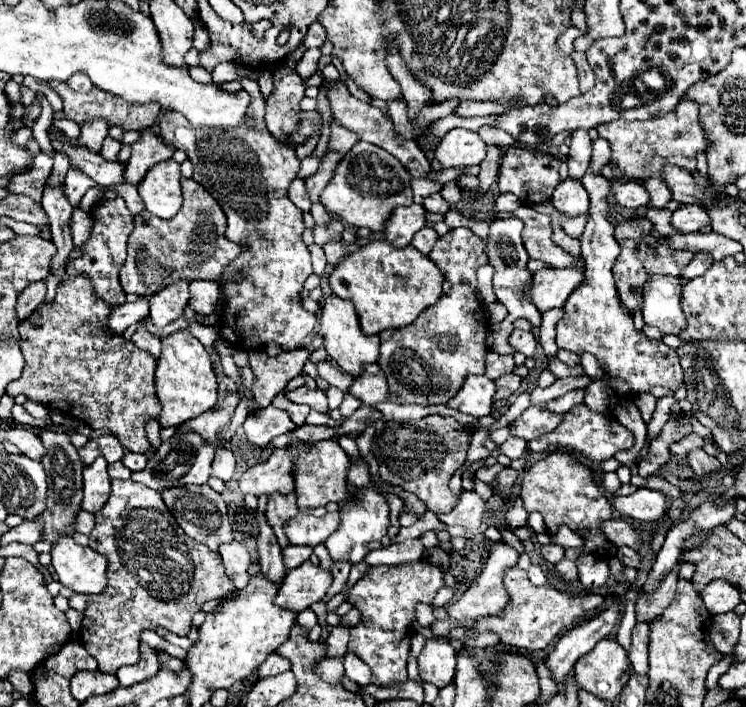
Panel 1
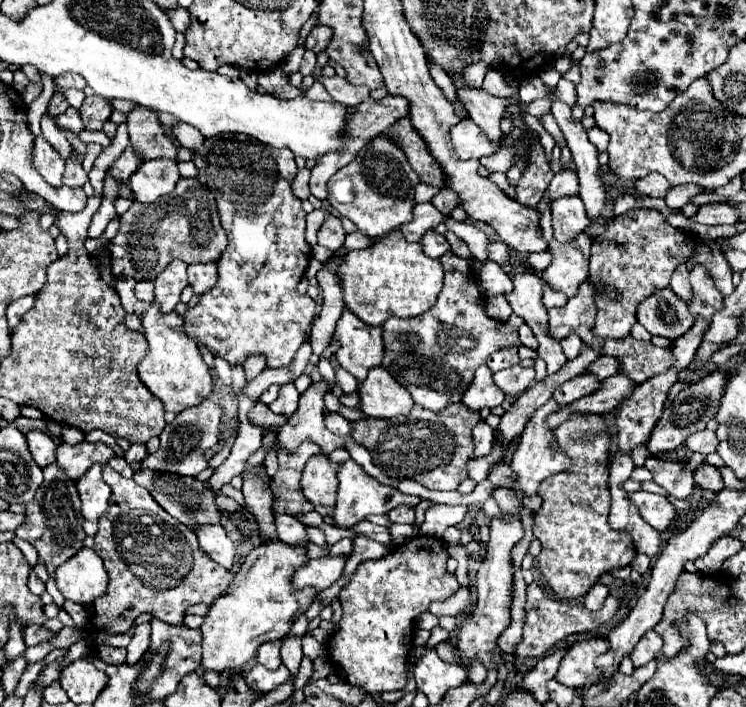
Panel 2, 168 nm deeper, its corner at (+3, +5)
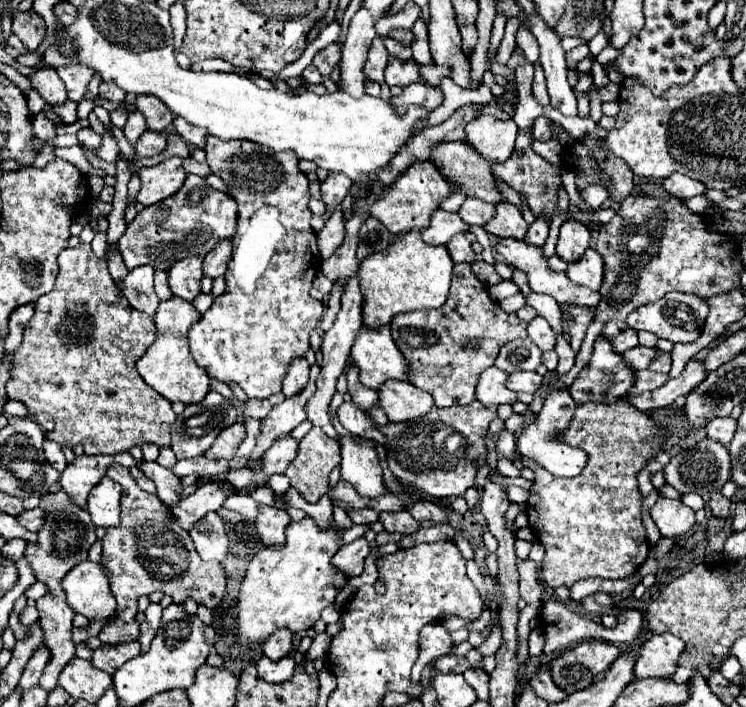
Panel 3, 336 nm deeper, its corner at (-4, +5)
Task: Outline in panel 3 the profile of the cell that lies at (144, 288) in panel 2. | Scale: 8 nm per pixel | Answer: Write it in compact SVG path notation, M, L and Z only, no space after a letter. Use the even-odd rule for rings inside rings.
M155 271L155 293L159 301L167 301L173 297L169 285L167 285L167 271Z

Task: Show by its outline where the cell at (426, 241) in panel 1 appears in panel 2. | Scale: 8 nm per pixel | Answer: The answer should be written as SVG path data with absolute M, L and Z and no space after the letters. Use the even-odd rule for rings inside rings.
M428 231L424 235L424 241L420 241L420 243L424 247L424 253L428 253L432 259L440 259L450 249L450 243L446 241L446 237L436 231Z

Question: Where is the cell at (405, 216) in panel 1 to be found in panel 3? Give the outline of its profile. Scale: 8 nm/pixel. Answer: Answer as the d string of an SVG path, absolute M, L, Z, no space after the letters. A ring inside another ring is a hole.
M435 209L435 215L431 215L431 225L421 231L423 241L429 245L445 245L453 235L467 231L469 225L457 215L447 213L443 209Z

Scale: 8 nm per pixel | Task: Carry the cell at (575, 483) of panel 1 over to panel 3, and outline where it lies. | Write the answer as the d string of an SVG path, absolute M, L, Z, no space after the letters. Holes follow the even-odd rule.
M627 401L583 403L577 407L569 429L563 433L563 441L567 445L579 447L589 453L589 463L577 477L553 477L537 463L523 459L523 465L535 471L535 481L527 501L529 527L537 535L539 543L545 547L541 573L545 583L553 589L561 585L571 587L573 583L589 577L623 579L635 573L639 565L647 559L649 543L645 543L645 527L641 523L641 493L637 491L637 473L655 453L661 451L663 443L659 425L633 407L635 405L629 405Z

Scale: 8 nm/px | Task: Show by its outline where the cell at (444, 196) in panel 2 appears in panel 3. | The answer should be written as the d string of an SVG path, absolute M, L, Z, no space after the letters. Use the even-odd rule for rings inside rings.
M467 197L457 213L459 213L459 217L463 217L463 221L467 225L485 225L495 215L495 207L487 205L485 201Z

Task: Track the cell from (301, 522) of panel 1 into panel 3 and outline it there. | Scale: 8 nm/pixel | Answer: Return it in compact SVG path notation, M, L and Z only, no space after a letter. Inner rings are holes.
M259 505L259 513L255 519L259 537L265 545L277 545L283 543L287 525L291 523L289 515L285 509L275 509L269 505Z

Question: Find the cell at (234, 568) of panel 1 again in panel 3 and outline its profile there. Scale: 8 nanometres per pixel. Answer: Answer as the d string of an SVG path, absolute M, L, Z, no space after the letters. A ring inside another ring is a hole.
M207 513L207 517L199 519L189 531L203 561L225 561L229 553L229 537L225 531L225 523L217 513Z

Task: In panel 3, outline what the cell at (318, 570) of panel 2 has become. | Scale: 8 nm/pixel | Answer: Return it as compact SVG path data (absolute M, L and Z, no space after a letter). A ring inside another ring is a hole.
M355 539L353 543L341 547L335 557L333 557L333 565L347 575L347 579L351 577L357 577L363 573L363 561L365 557L369 555L371 551L371 545L367 539Z

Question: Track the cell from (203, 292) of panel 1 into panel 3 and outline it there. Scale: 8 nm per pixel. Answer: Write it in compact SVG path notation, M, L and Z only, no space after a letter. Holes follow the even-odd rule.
M221 241L215 249L211 249L211 253L207 253L207 257L203 259L203 275L217 279L223 277L227 271L227 263L231 259L231 243L229 241Z

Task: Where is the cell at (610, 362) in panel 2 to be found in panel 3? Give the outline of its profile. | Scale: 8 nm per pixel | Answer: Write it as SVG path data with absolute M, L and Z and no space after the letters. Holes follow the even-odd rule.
M637 345L635 349L629 349L627 353L621 353L623 361L625 361L633 371L647 369L647 365L655 359L655 355L657 355L657 349L649 349L649 347L643 347L643 345Z

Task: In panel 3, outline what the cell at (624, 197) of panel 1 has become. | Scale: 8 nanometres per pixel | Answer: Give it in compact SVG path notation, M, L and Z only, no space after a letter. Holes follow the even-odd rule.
M673 173L673 175L665 177L663 183L661 183L661 187L663 187L669 195L673 195L673 197L677 197L677 199L695 197L695 195L705 193L705 189L707 189L703 183L687 177L687 175L681 175L681 173Z

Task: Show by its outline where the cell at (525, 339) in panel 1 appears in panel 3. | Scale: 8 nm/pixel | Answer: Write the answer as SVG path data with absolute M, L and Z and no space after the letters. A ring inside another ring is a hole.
M535 317L529 321L529 339L535 341L541 351L551 351L555 347L555 333L543 317Z

